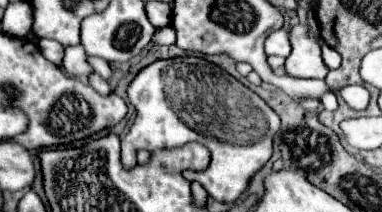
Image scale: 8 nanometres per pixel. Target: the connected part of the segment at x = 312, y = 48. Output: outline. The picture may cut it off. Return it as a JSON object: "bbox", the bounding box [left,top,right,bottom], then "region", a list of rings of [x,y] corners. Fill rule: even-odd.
{"bbox":[284,22,328,80],"region":[[[298,22],[290,26],[290,46],[292,46],[292,52],[284,64],[288,76],[316,78],[316,80],[326,78],[328,68],[322,62],[318,38],[310,32],[308,24]]]}

